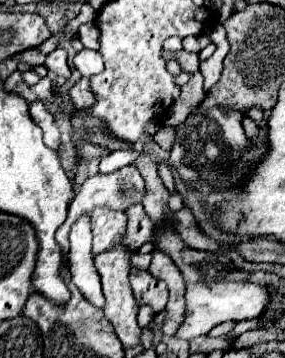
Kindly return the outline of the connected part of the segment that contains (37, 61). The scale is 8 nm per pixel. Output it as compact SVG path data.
M28 49L22 53L20 62L36 68L37 66L44 65L46 55L38 52L36 49Z

